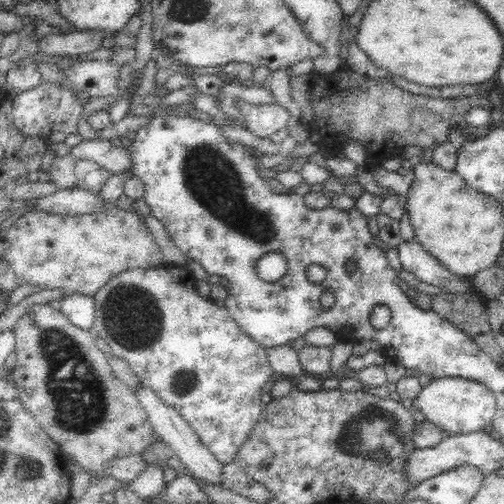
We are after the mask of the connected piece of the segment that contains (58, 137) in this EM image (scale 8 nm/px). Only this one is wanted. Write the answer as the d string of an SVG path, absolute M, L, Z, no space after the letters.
M43 80L38 86L34 88L24 90L20 94L17 94L13 98L13 123L25 136L38 136L46 142L61 143L65 142L65 139L78 133L78 122L82 118L82 112L84 112L84 105L80 103L77 96L66 89L64 85L57 83L49 83Z

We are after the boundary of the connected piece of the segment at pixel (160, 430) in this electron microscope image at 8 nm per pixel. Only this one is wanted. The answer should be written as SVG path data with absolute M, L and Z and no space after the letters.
M140 386L135 392L137 400L147 414L147 419L152 425L153 432L160 437L164 443L174 451L175 456L182 462L182 465L192 473L192 476L203 484L220 486L222 482L224 464L221 464L210 451L202 444L200 437L192 430L192 427L178 414L176 410L168 407L152 389Z

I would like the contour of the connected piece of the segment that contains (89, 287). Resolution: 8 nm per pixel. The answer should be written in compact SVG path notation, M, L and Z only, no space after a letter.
M116 205L97 213L65 215L26 211L5 234L3 256L20 282L40 289L59 288L63 296L80 293L93 297L113 276L133 268L166 264L142 215Z

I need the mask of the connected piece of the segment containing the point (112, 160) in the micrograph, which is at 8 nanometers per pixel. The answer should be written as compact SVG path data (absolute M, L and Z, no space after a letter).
M83 140L70 148L70 156L74 157L74 160L92 160L111 174L120 174L132 169L132 155L129 149L114 146L108 140Z

